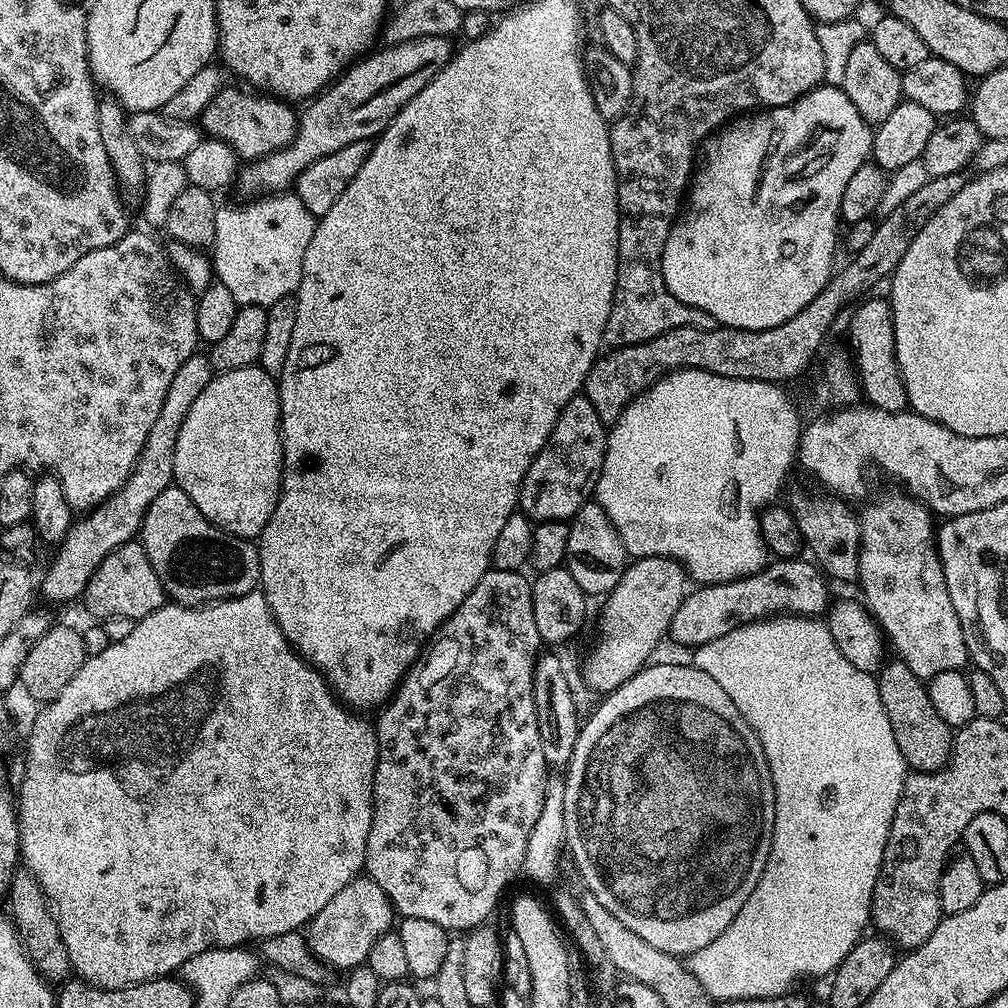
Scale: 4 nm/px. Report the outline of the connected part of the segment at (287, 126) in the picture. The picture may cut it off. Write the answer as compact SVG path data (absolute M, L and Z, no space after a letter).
M232 86L224 87L206 106L202 117L203 131L209 137L231 146L244 162L259 160L261 156L268 156L284 148L294 139L298 127L298 112L292 109L295 107L291 103L271 94L248 92L239 92Z

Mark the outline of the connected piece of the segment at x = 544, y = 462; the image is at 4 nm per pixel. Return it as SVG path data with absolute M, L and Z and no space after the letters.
M583 394L570 398L570 402L566 402L566 406L558 414L558 422L554 426L550 438L534 458L530 470L526 470L524 481L520 487L519 511L533 522L541 520L571 521L578 509L593 499L596 483L602 474L604 455L608 449L608 433L609 429L602 422L602 418L598 418L598 410L594 410L594 402L587 400Z

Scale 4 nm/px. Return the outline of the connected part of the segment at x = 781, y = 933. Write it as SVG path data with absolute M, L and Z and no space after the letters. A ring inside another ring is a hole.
M769 616L766 620L758 620L755 624L747 624L738 630L730 630L722 638L714 638L714 642L706 642L701 648L691 653L690 660L702 674L710 674L722 691L728 695L730 702L738 706L738 714L746 718L750 730L758 738L762 750L766 754L766 762L770 766L770 774L774 782L776 795L776 817L772 831L772 849L766 858L766 866L762 870L762 878L758 878L758 886L742 902L742 910L710 942L710 946L702 946L693 956L687 957L686 965L698 978L698 982L711 996L713 1001L721 1002L734 999L774 998L787 993L800 980L800 976L824 976L835 972L836 967L850 954L850 950L865 935L872 915L872 895L874 886L880 877L880 867L884 861L886 842L890 834L890 826L894 822L894 810L900 801L904 789L906 765L902 758L902 750L898 750L898 742L894 742L894 730L890 726L890 718L886 718L886 710L882 710L882 698L878 694L877 677L871 671L864 671L858 665L851 665L842 656L841 650L831 637L827 623L823 619L810 616Z

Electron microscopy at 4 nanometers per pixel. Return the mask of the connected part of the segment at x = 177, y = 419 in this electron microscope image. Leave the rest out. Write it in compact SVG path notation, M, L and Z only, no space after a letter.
M193 354L178 366L174 378L170 382L170 387L166 389L166 402L162 402L162 410L158 410L158 418L154 418L154 426L150 426L150 434L142 446L142 454L136 460L132 472L126 478L126 482L110 498L103 500L98 507L91 509L89 514L84 514L73 523L70 531L65 534L55 549L56 557L48 564L48 569L44 572L44 577L39 577L38 592L45 596L52 604L66 604L70 600L79 601L83 597L86 586L90 578L98 570L98 566L110 553L118 546L129 543L139 533L146 510L162 490L173 487L174 481L174 446L178 442L178 430L182 430L182 422L186 422L186 414L190 414L190 406L194 406L194 401L198 399L198 394L210 386L213 378L212 362L207 355Z

